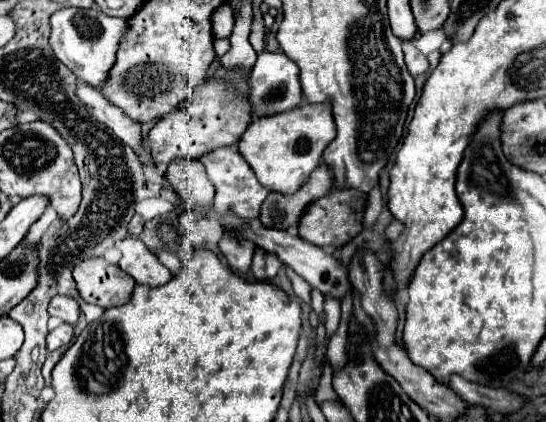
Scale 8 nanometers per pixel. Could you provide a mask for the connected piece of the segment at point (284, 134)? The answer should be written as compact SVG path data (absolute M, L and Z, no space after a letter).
M300 105L294 111L286 111L286 113L280 113L280 115L256 119L246 129L246 133L242 135L242 139L238 143L238 149L240 149L240 155L244 157L244 161L256 173L258 181L268 191L276 191L276 193L282 193L282 195L292 195L308 181L310 173L320 165L322 153L324 153L326 145L334 137L336 137L336 125L334 125L334 117L332 117L330 105Z

